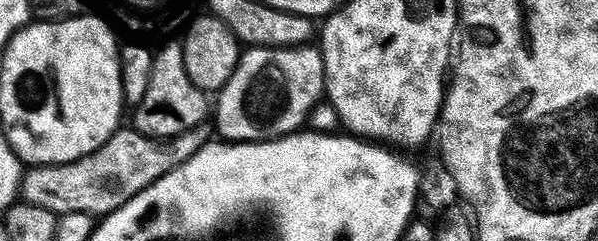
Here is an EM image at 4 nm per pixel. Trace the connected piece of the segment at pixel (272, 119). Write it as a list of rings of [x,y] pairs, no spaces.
[[[308,44],[305,46],[288,46],[286,48],[276,48],[273,46],[260,46],[258,48],[251,48],[246,51],[240,57],[239,63],[237,64],[237,72],[233,72],[233,76],[229,80],[229,84],[224,90],[219,91],[217,95],[217,101],[219,101],[219,107],[214,107],[213,110],[213,122],[219,125],[220,139],[226,140],[230,143],[233,142],[274,142],[276,138],[285,138],[289,134],[300,133],[308,125],[311,109],[314,106],[319,105],[320,102],[324,101],[325,91],[327,89],[327,73],[325,72],[325,64],[323,63],[323,51],[322,49],[316,48],[314,45]]]

